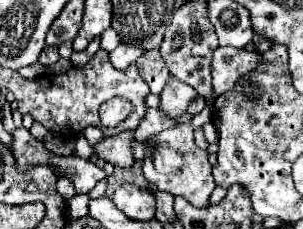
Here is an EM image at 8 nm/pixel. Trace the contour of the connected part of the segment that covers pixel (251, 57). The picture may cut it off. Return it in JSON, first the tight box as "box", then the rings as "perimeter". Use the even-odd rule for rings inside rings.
{"box":[211,47,259,97],"perimeter":[[[219,47],[213,53],[211,73],[213,73],[213,97],[223,95],[233,89],[233,85],[247,73],[255,71],[259,65],[259,53],[235,47]]]}

